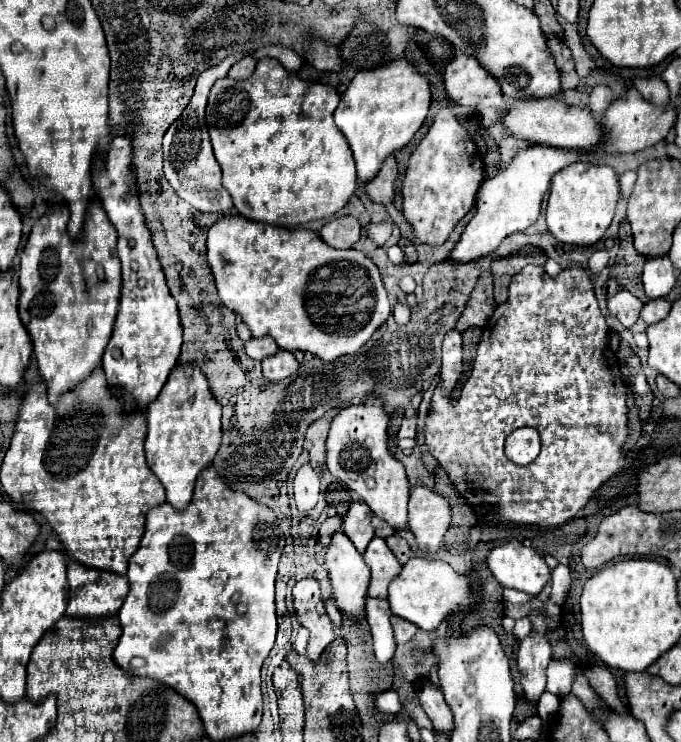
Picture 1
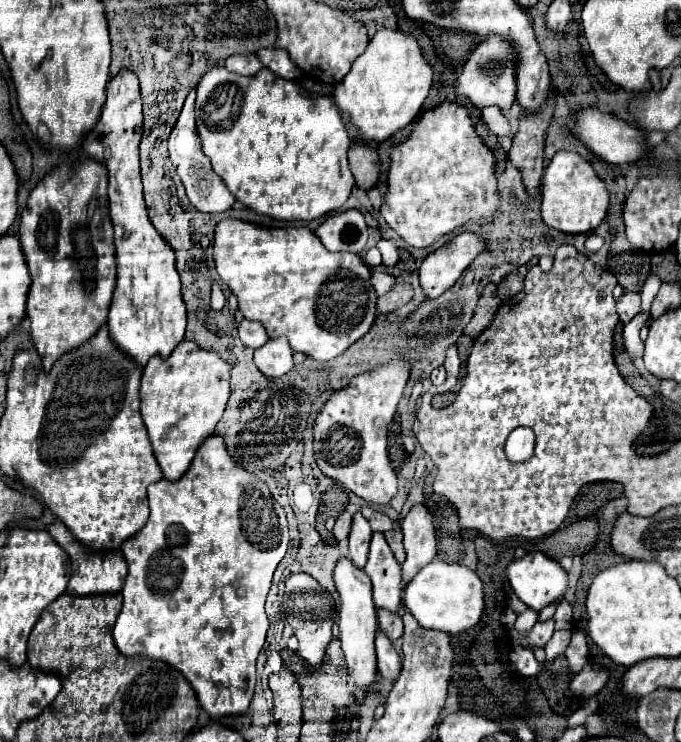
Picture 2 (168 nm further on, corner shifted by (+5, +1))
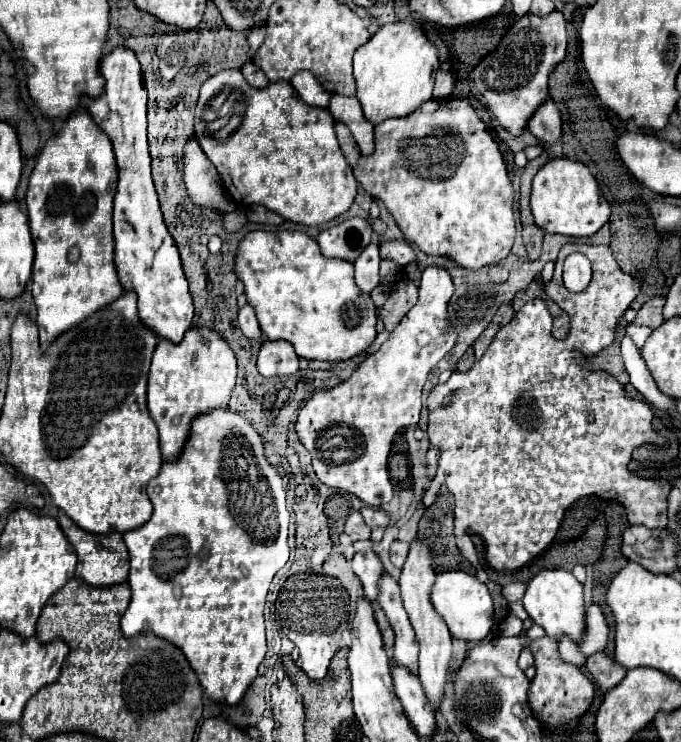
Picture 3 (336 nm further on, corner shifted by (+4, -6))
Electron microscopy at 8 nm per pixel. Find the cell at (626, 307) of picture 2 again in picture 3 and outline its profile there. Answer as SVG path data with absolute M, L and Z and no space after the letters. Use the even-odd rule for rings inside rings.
M653 297L649 299L641 311L637 313L635 317L635 323L637 325L647 325L651 329L657 329L665 319L663 319L663 305L665 305L665 299L663 297Z

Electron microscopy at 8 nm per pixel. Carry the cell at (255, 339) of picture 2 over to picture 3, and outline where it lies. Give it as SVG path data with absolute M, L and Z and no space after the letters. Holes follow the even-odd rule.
M245 303L239 309L239 327L241 327L241 331L245 333L247 339L251 339L251 341L263 341L261 329L259 329L259 323L257 323L257 317L255 317L255 309L249 303Z

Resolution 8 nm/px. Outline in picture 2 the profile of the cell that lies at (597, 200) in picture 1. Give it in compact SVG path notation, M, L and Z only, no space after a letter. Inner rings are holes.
M560 150L542 176L542 220L566 234L588 234L600 226L608 210L608 190L586 158Z

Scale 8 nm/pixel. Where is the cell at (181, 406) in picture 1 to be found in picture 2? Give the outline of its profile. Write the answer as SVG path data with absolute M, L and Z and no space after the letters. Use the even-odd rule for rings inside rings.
M182 340L180 346L166 358L166 362L150 362L142 374L140 398L142 420L146 424L150 444L158 466L166 480L180 480L192 464L192 458L200 444L216 432L216 424L222 418L230 388L230 368L218 354L198 348L194 342Z

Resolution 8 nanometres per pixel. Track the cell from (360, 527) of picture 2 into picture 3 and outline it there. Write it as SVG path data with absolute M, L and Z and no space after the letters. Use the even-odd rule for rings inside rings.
M365 549L355 553L353 557L353 571L357 573L357 577L363 583L365 589L365 597L375 603L377 595L379 595L379 581L385 573L385 567L381 563L381 559L377 557L377 553L373 549Z

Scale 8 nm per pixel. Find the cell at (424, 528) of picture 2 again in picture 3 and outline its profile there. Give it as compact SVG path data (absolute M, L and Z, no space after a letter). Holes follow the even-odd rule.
M413 541L407 563L403 565L399 587L401 587L401 597L403 597L407 615L411 619L411 625L413 625L413 629L417 633L417 641L419 641L419 681L421 681L427 697L431 699L431 705L435 709L439 709L441 699L443 699L449 659L451 659L451 633L431 603L431 585L433 583L435 583L435 571L431 567L431 553L427 553L427 549L423 549L423 545L419 545L419 541Z

